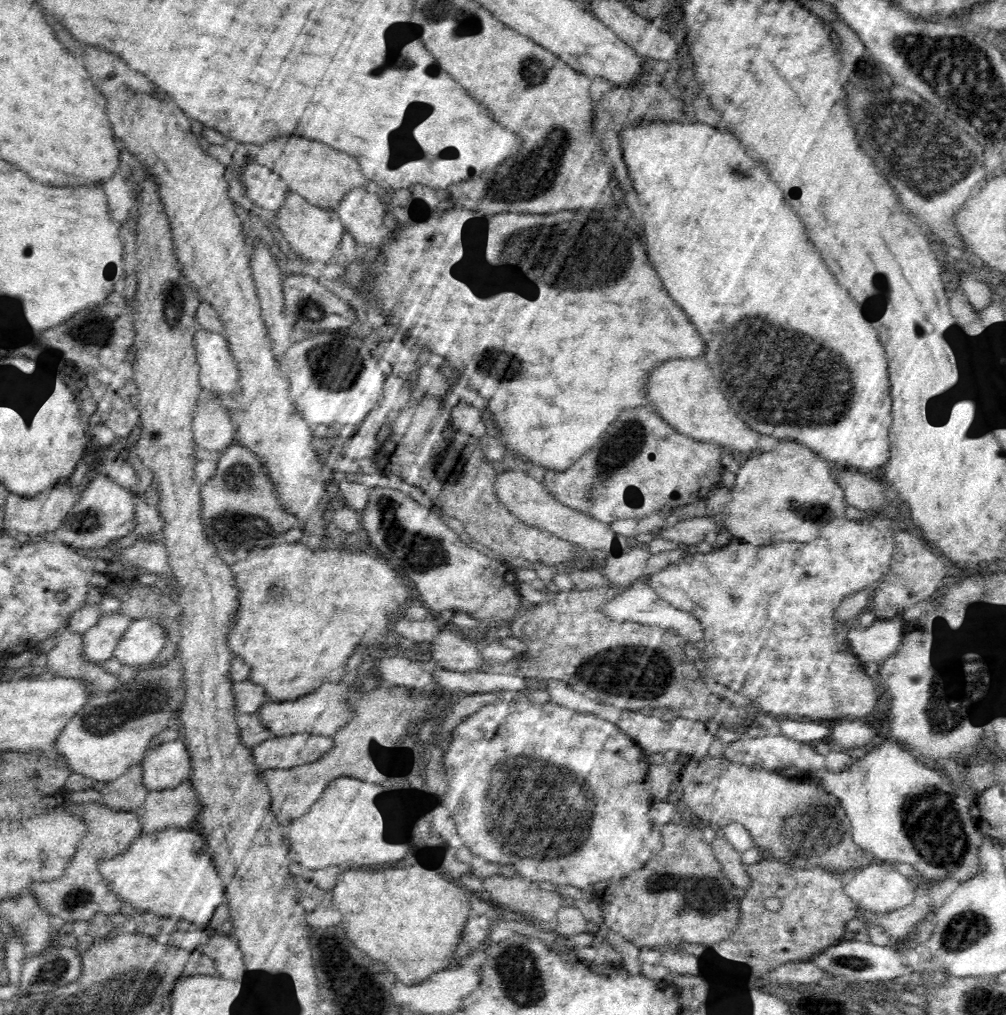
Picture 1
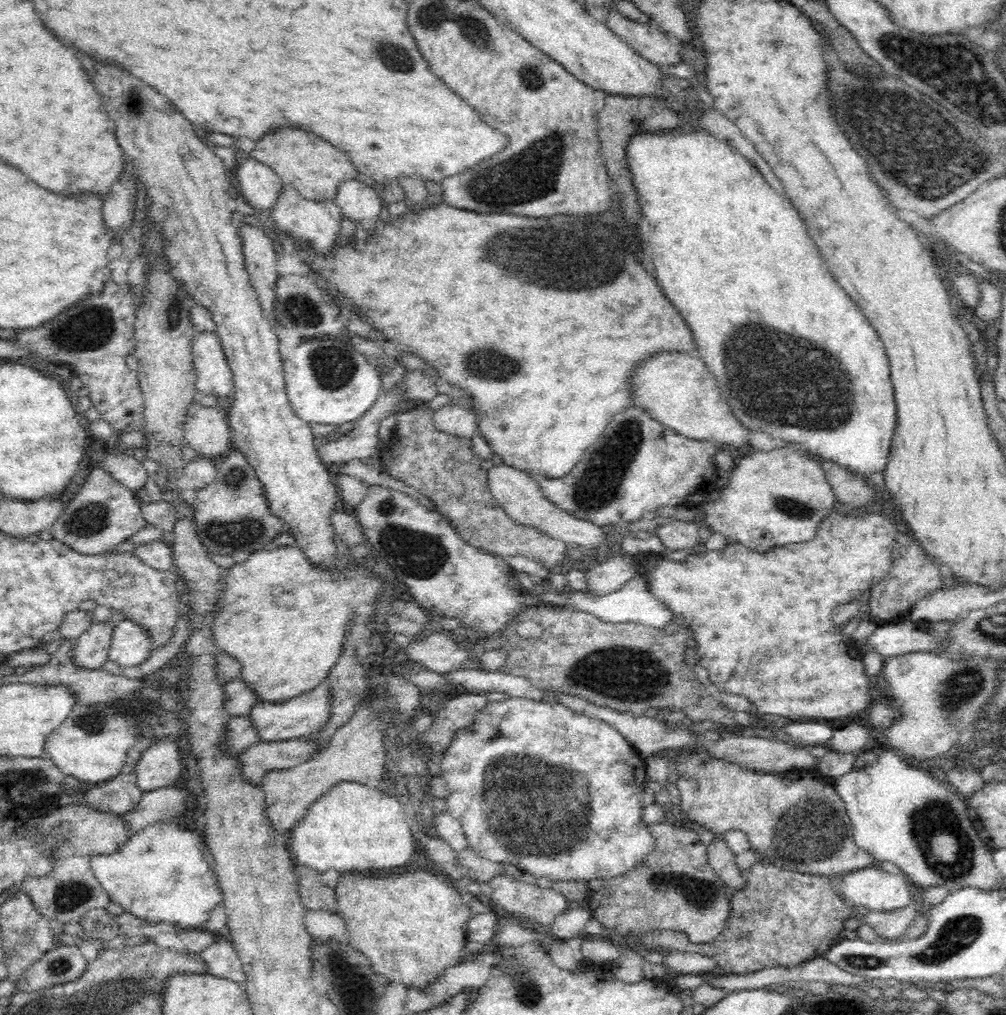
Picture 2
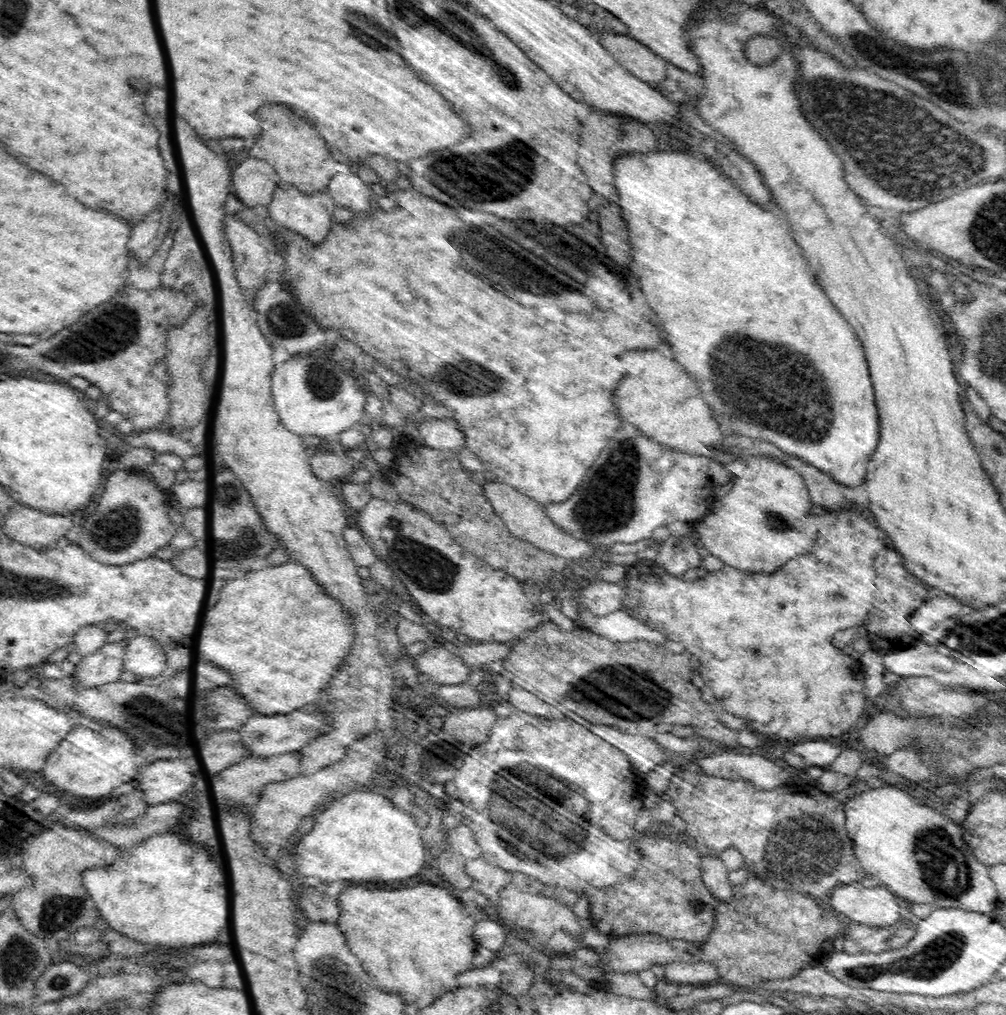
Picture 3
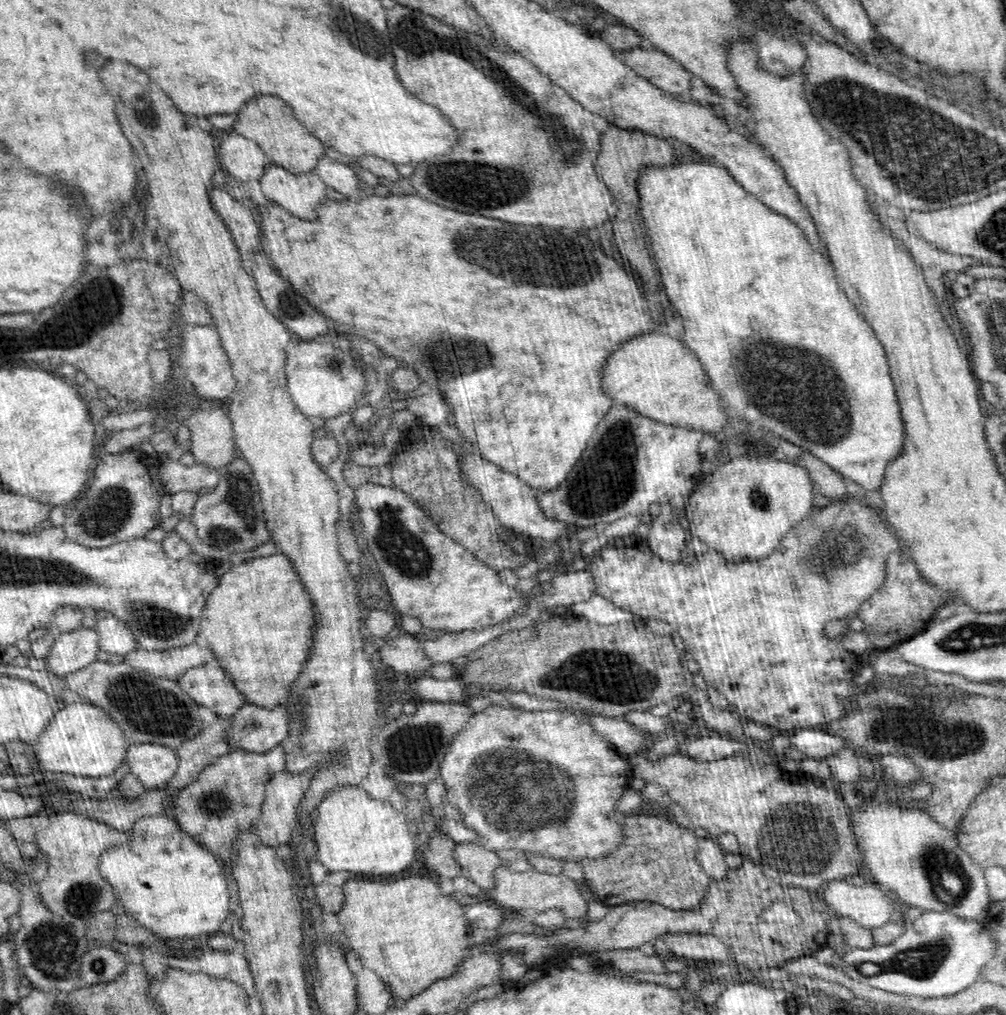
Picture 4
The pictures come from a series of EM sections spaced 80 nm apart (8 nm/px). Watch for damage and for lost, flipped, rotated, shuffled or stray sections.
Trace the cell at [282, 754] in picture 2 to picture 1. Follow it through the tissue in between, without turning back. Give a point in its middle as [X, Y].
[289, 752]

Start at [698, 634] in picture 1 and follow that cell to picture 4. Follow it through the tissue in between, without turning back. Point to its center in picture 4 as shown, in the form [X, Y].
[599, 611]

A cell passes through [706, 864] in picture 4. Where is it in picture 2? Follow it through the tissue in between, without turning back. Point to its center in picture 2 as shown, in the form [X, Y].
[721, 857]

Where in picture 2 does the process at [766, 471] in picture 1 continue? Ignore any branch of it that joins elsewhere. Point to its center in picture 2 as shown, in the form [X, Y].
[779, 497]

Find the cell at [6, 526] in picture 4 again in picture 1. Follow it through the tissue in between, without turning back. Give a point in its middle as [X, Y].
[42, 515]

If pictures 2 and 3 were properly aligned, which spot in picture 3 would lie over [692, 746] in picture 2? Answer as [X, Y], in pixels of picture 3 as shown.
[695, 763]

